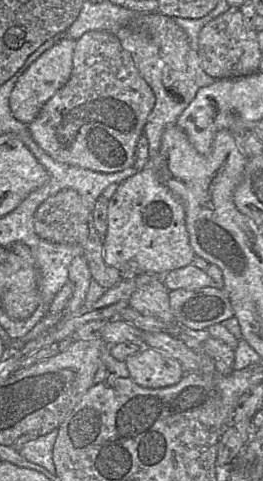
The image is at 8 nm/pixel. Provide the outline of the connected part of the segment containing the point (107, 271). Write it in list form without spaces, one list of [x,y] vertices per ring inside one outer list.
[[[64,189],[46,199],[34,215],[34,230],[46,241],[59,244],[76,244],[82,249],[92,279],[105,289],[112,288],[122,281],[124,275],[115,267],[107,265],[103,258],[103,238],[96,232],[92,223],[91,209],[86,207],[82,197],[73,189]]]

